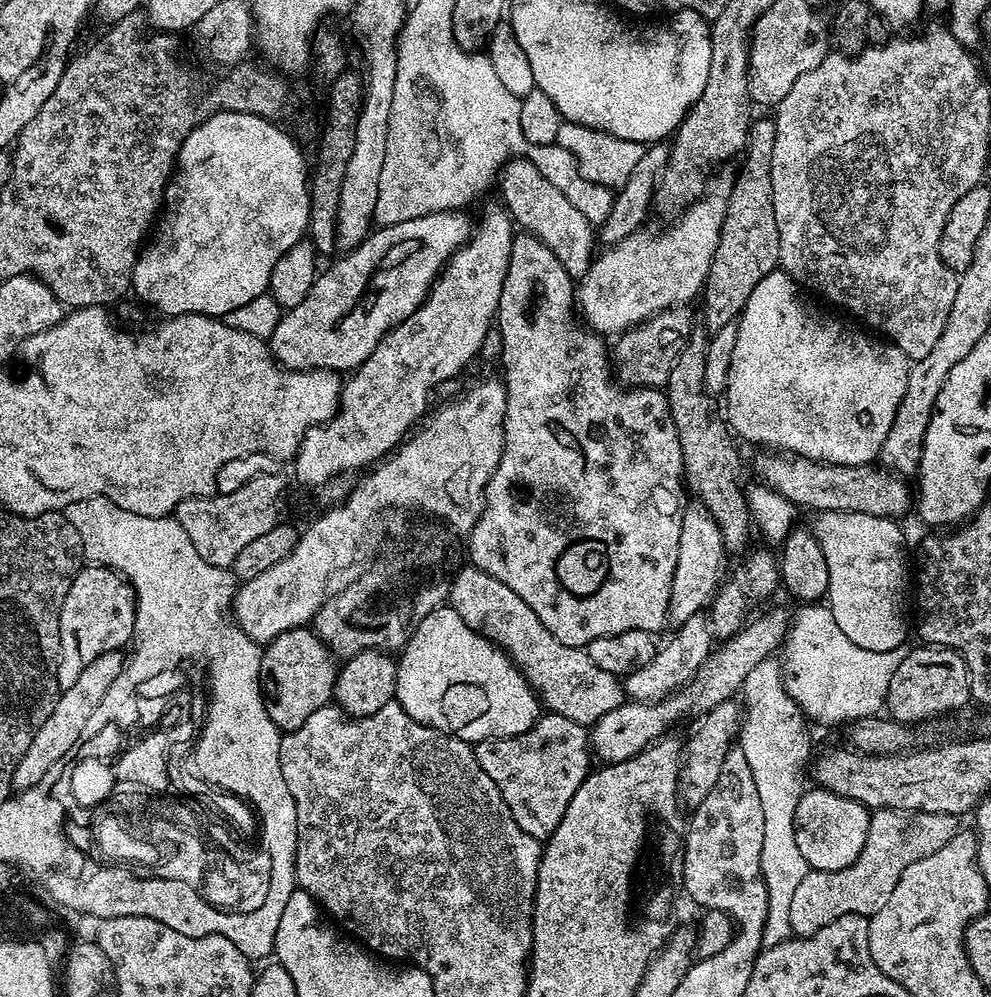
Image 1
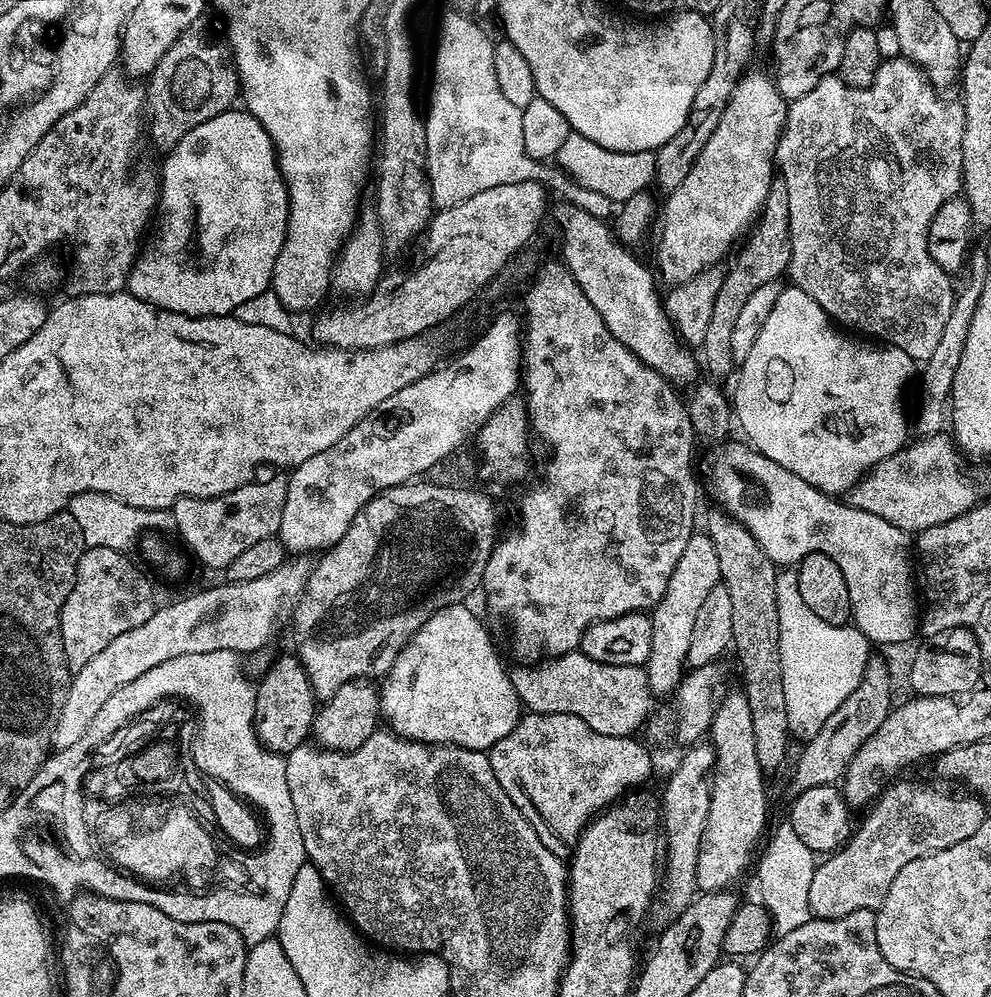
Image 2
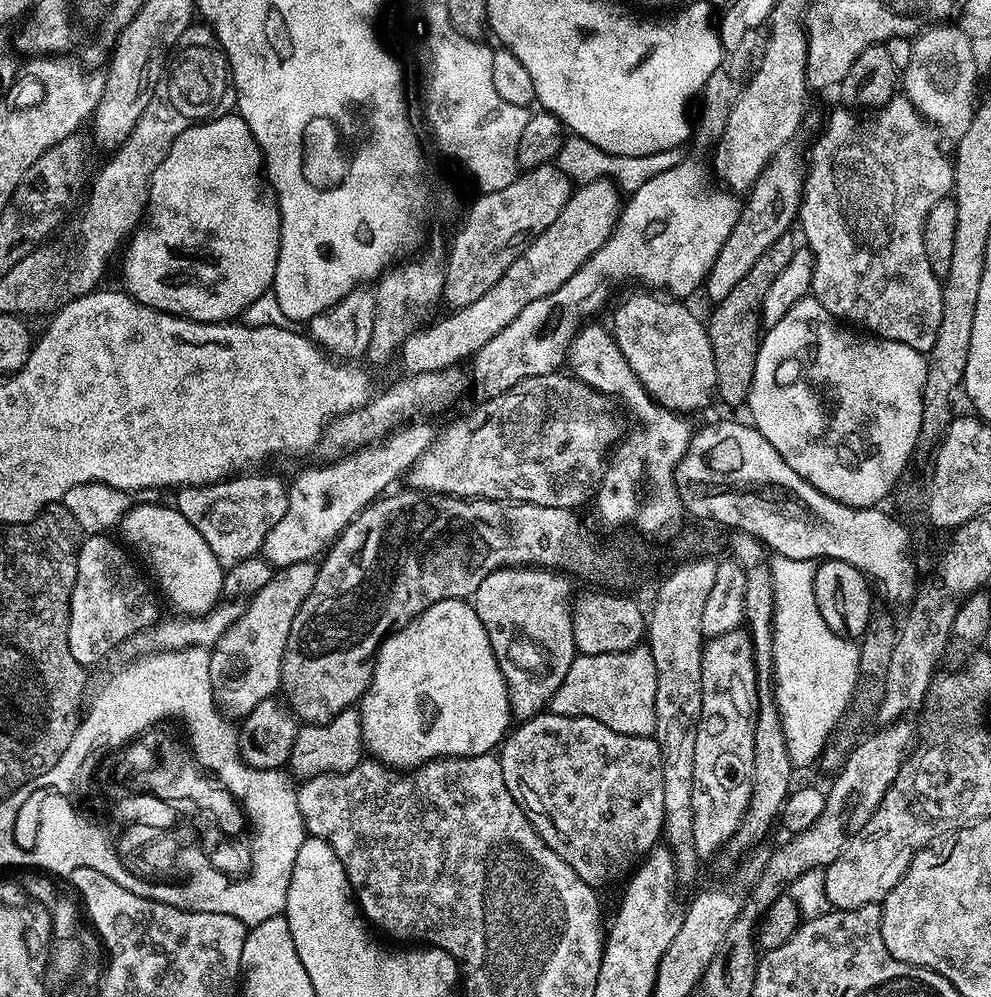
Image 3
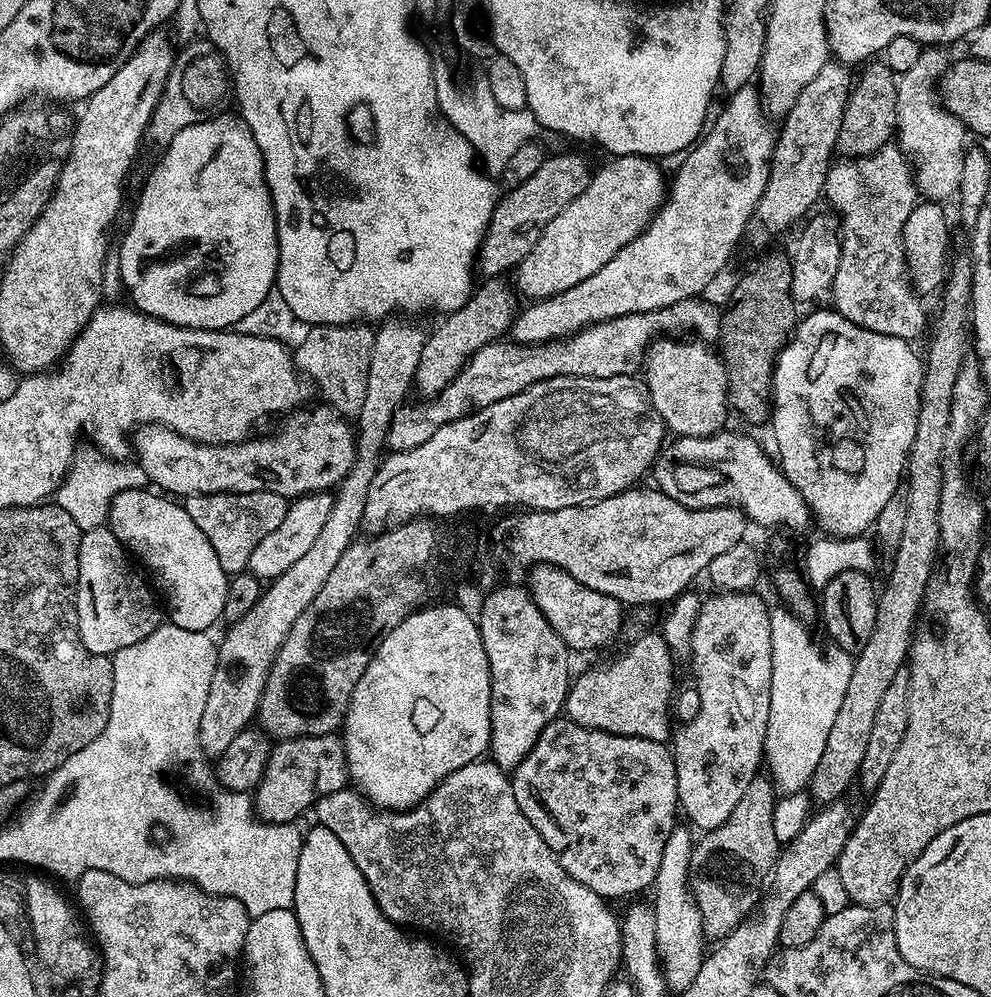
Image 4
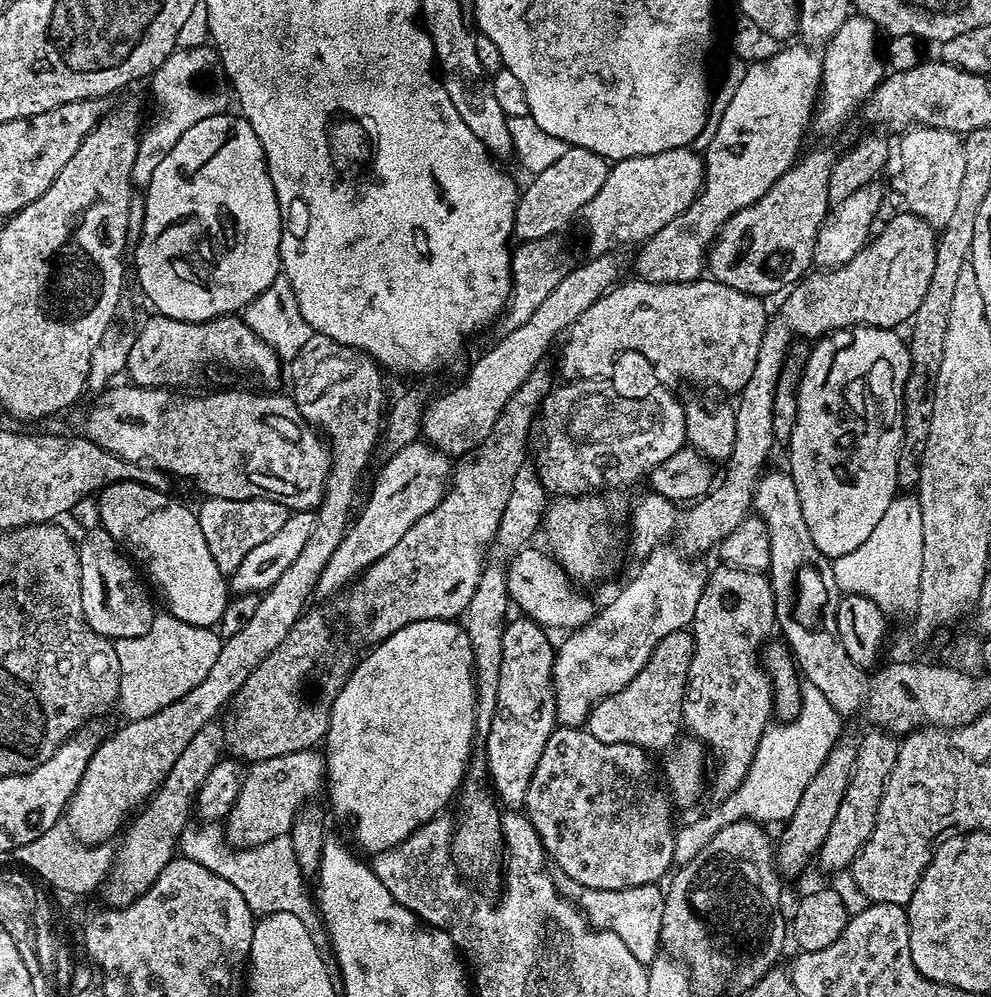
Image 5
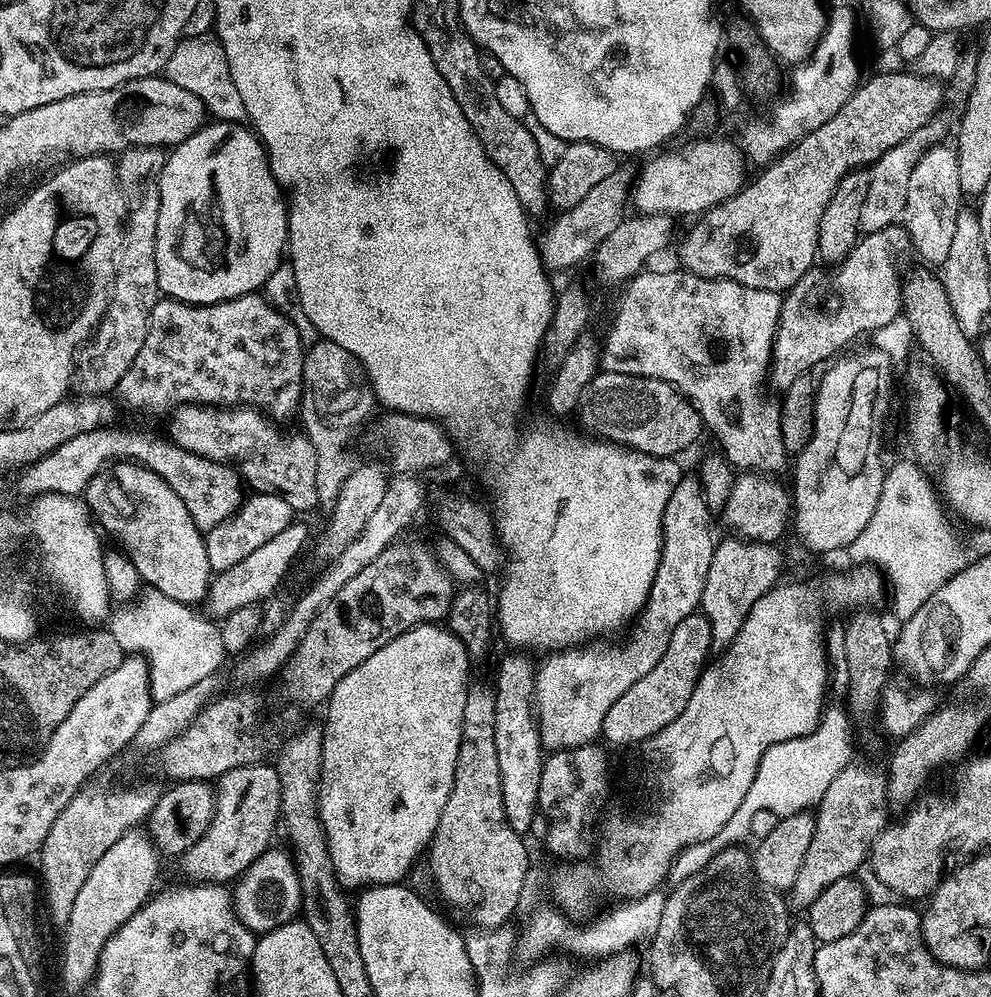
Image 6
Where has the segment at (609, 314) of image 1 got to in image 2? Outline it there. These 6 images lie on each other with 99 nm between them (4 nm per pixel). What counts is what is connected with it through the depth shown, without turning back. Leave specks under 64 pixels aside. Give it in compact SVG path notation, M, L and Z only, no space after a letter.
M745 71L743 75L741 75L740 81L736 83L736 88L730 94L730 102L726 106L726 110L722 114L722 118L718 118L718 126L714 126L714 134L710 134L710 139L706 141L706 146L702 146L702 154L698 154L698 158L694 158L694 166L690 166L690 174L686 174L686 178L682 178L681 184L677 186L677 188L674 189L674 191L667 193L665 200L668 200L668 201L665 202L664 209L662 209L661 212L659 209L658 223L655 225L655 228L657 227L656 228L656 268L657 269L655 268L655 271L658 273L658 276L659 276L658 271L660 271L661 278L664 279L666 282L665 285L675 286L677 284L685 284L690 278L694 278L702 270L706 270L707 268L717 265L720 262L719 259L727 252L728 247L730 247L731 244L734 243L735 240L739 238L740 231L742 231L744 227L746 227L745 229L747 229L749 225L753 223L754 217L757 215L757 213L759 213L762 207L764 207L764 200L767 198L769 190L771 190L772 181L774 179L774 161L776 159L776 147L778 146L778 142L780 141L780 135L782 134L782 130L784 129L784 123L786 122L786 118L788 117L788 106L789 106L789 101L786 101L782 98L782 94L776 88L773 77L769 75L769 73L767 76L767 74L764 72Z

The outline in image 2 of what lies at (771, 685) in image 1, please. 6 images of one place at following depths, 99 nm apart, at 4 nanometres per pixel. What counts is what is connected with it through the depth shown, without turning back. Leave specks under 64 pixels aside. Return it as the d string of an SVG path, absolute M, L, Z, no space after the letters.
M786 820L781 821L781 824L775 828L768 845L764 848L764 853L762 852L763 848L755 865L756 880L760 883L758 900L768 912L773 931L781 936L798 929L812 918L808 894L818 860L815 852L800 840Z

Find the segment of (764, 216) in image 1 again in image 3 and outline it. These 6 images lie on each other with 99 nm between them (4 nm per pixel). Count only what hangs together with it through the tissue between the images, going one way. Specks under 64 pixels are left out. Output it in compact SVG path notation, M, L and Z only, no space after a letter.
M791 235L778 238L726 297L715 303L707 319L706 330L714 351L717 397L730 406L741 407L747 401L760 341L760 304L770 284L782 274L786 262L790 262L796 251L798 244L791 240Z

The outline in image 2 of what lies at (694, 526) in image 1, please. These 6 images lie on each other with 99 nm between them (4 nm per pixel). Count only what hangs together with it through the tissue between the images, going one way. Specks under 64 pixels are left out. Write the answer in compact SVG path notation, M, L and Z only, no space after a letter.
M703 534L692 535L690 542L686 542L686 550L682 550L682 558L678 558L678 566L674 566L674 574L670 574L666 594L662 594L662 598L650 612L652 633L646 671L653 697L671 697L679 687L680 681L684 679L694 618L698 618L698 609L702 606L703 600L719 583L721 579L718 550L714 550L714 542L710 542L710 538Z

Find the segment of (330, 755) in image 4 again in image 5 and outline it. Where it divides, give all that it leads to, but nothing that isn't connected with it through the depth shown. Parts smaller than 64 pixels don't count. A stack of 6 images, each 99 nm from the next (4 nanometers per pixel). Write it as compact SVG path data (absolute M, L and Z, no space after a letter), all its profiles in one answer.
M307 748L294 754L282 754L278 758L255 761L245 771L238 798L226 817L226 840L233 849L257 848L279 836L287 836L301 808L316 791L321 791L326 780L326 760L319 751Z

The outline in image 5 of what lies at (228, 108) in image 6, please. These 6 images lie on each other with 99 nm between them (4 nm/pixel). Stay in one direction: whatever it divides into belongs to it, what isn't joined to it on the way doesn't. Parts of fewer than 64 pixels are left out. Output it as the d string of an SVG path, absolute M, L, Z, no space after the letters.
M211 45L177 48L167 56L165 62L152 73L150 88L160 108L160 118L152 123L148 130L139 135L134 158L134 166L129 169L129 181L133 187L147 189L150 178L159 163L170 154L178 139L196 125L202 118L221 115L227 111L227 100L222 94L206 94L190 84L202 73L217 65L218 57Z

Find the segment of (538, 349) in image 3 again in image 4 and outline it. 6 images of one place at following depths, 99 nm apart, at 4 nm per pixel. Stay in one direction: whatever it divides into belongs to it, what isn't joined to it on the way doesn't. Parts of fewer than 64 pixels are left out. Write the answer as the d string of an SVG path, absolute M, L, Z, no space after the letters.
M755 87L738 90L727 99L716 121L714 116L702 138L693 144L690 158L674 172L666 188L664 203L656 209L643 232L622 246L622 250L618 250L618 254L614 254L598 274L590 274L586 282L578 282L578 286L570 286L570 290L557 296L529 303L529 308L521 307L510 329L515 343L539 344L567 337L589 324L628 316L631 312L656 312L660 308L669 308L683 300L699 297L703 293L700 291L727 266L736 243L749 231L752 215L756 212L762 190L766 188L778 133L775 127L772 129L773 121L762 111L762 97Z

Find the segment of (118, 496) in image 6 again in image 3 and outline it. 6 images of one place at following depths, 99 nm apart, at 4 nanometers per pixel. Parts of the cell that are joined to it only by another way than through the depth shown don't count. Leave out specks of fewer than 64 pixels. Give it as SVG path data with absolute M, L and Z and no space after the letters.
M134 504L127 509L128 513L125 511L120 517L118 531L124 535L123 543L133 544L148 559L148 564L156 575L155 583L158 588L160 583L159 591L162 596L164 591L165 598L176 607L177 613L185 616L205 616L211 608L221 603L224 590L225 569L218 562L218 558L214 558L214 550L206 546L206 540L198 534L198 530L194 530L194 526L190 526L190 522L186 522L186 518L182 518L175 506L168 505L167 508L164 504Z

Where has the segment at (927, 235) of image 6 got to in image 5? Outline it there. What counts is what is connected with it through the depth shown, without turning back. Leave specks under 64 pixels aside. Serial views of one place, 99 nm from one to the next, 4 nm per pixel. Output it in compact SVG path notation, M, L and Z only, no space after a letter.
M912 126L903 133L900 140L900 180L904 183L903 207L922 218L934 229L941 229L950 222L958 203L958 186L962 186L962 166L964 165L964 148L957 133L947 132L944 128Z

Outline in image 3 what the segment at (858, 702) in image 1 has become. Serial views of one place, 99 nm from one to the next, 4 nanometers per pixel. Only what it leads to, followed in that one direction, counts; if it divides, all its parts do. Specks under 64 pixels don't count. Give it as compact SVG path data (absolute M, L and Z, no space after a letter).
M773 555L768 565L774 588L772 689L782 718L786 750L793 765L800 769L819 759L828 737L837 731L852 703L856 679L860 676L860 645L834 634L834 630L822 622L812 589L816 577L815 559L799 561Z

